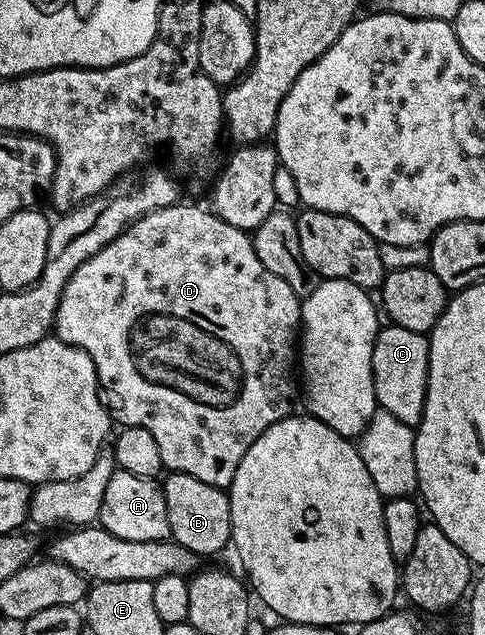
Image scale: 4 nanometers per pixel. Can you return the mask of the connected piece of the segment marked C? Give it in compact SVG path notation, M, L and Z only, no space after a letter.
M384 324L373 343L373 387L378 408L389 411L401 423L415 427L423 417L429 375L428 334L405 331L405 327Z

